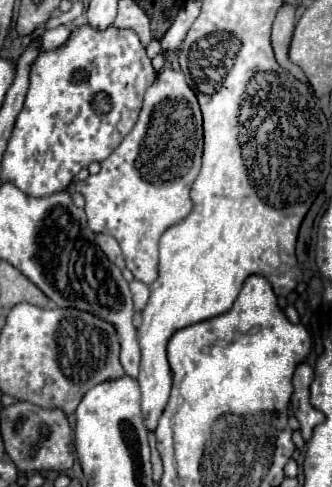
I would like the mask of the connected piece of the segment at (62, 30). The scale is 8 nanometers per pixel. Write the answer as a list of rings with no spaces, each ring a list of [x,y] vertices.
[[[58,26],[54,30],[46,30],[44,38],[42,38],[42,48],[44,50],[56,50],[58,46],[62,46],[70,36],[70,28],[68,26]]]

